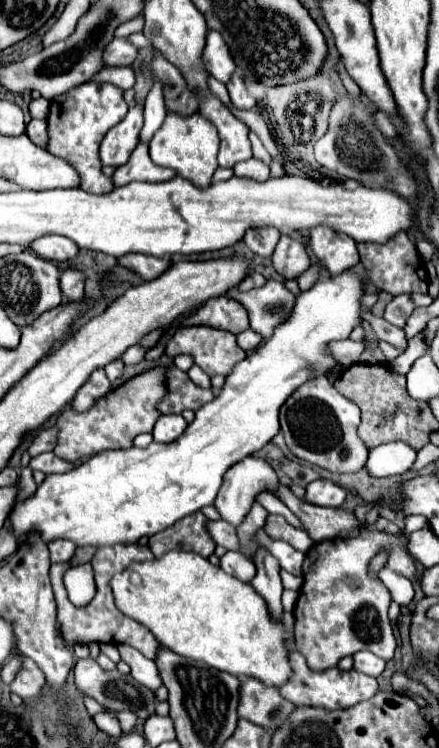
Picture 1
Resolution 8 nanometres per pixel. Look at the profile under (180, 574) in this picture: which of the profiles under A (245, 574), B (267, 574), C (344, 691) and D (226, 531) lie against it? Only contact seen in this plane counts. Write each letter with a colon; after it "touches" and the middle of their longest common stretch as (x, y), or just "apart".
A: touches (233, 575)
B: touches (265, 603)
C: touches (291, 669)
D: apart

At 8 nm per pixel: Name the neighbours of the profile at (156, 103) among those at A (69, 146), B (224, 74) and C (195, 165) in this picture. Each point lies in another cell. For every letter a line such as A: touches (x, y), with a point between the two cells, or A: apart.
A: apart
B: apart
C: touches (157, 129)

